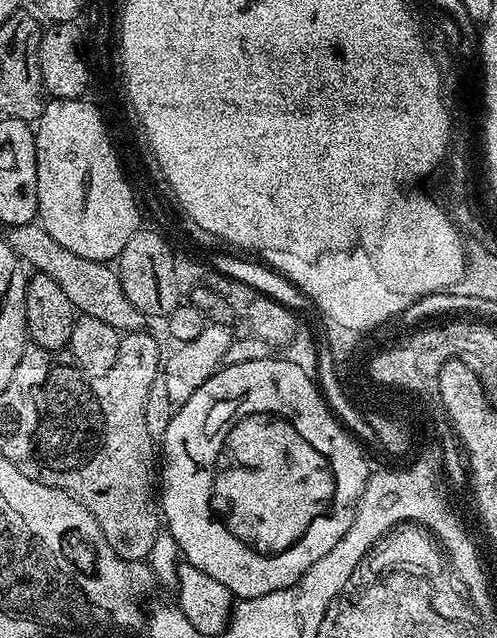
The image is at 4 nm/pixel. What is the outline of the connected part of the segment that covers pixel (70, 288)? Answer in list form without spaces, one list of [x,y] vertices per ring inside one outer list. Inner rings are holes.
[[[14,224],[7,229],[6,239],[14,250],[14,254],[29,269],[37,273],[54,278],[62,290],[66,290],[66,298],[70,298],[72,307],[81,316],[98,318],[106,322],[106,326],[114,326],[121,334],[125,332],[138,332],[145,327],[146,318],[130,298],[126,298],[126,290],[122,290],[122,282],[115,267],[109,266],[102,260],[78,258],[66,246],[58,246],[54,238],[45,230],[43,224]],[[32,267],[32,268],[31,268]]]

